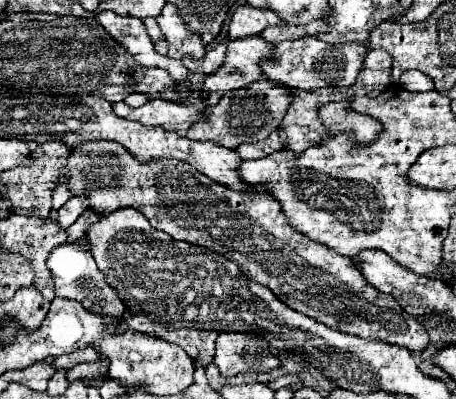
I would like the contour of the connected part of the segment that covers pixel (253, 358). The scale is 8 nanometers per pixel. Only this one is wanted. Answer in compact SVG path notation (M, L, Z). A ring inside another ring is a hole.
M220 333L216 339L214 363L224 377L264 373L280 367L280 361L270 353L266 339L254 333Z

